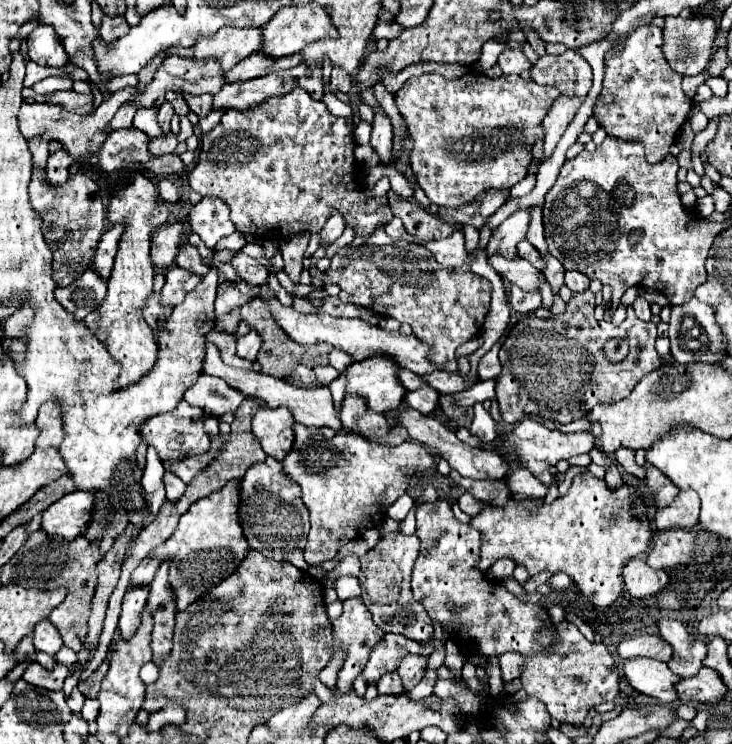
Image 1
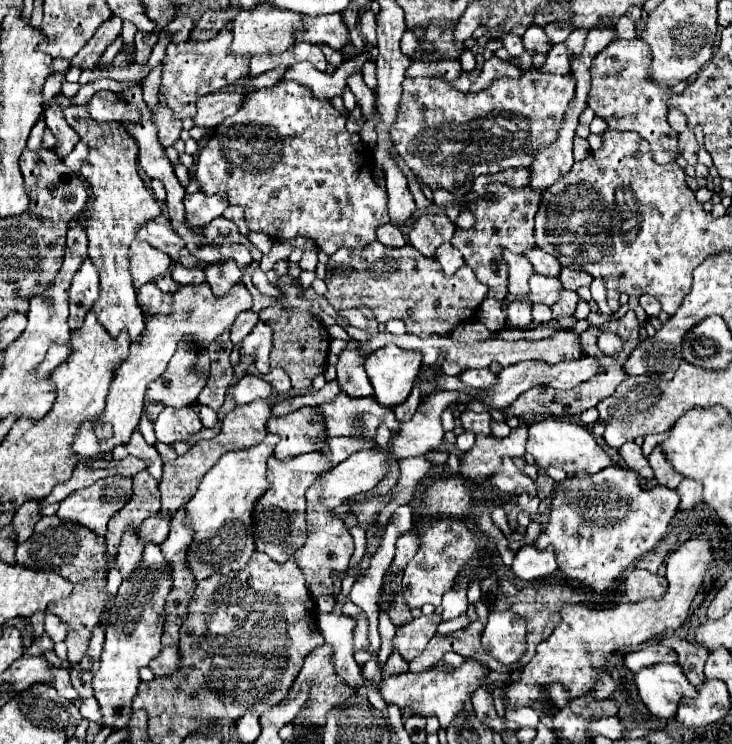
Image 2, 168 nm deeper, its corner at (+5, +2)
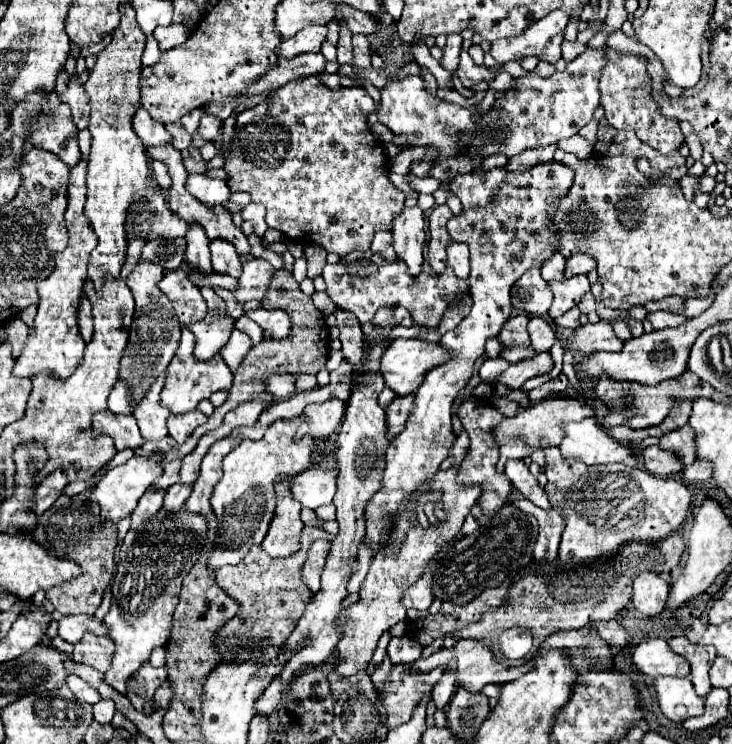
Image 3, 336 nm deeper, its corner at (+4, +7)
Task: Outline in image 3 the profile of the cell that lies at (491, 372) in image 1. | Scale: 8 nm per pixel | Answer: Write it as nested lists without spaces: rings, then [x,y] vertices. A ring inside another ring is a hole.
[[[497,357],[497,359],[487,359],[481,369],[479,369],[479,375],[481,375],[481,381],[491,385],[493,381],[497,381],[497,377],[509,367],[509,363],[503,359],[503,357]]]

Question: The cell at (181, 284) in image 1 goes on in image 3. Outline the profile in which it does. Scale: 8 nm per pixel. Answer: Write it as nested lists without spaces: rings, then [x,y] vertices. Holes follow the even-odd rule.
[[[189,225],[189,233],[185,233],[187,239],[187,251],[185,261],[201,267],[203,273],[211,275],[211,253],[209,253],[209,239],[205,237],[205,229],[201,225]]]

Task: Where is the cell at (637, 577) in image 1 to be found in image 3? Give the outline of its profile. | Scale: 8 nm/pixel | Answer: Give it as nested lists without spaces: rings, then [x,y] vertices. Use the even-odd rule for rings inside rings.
[[[641,573],[633,583],[633,605],[645,617],[657,617],[665,609],[669,581],[657,573]]]

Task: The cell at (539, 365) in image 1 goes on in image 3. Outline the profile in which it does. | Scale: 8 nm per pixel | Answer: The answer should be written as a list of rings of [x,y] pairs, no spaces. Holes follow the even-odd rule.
[[[559,375],[555,379],[543,383],[541,387],[529,391],[529,399],[531,399],[531,403],[537,403],[537,401],[543,401],[543,399],[549,399],[551,395],[561,395],[561,393],[567,391],[567,385],[569,385],[569,381],[565,379],[565,375]]]

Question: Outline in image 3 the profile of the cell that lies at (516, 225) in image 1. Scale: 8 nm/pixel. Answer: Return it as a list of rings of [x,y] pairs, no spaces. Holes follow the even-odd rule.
[[[537,267],[529,269],[511,289],[511,303],[517,313],[545,317],[549,313],[551,301],[553,293],[549,293],[549,285],[545,283]]]

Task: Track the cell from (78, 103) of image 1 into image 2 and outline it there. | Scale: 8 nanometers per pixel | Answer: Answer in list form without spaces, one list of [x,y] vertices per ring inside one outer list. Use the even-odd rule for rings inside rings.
[[[96,92],[86,104],[86,108],[88,108],[88,116],[96,122],[104,122],[104,120],[136,122],[140,118],[140,112],[134,106],[120,102],[114,96],[114,92]]]

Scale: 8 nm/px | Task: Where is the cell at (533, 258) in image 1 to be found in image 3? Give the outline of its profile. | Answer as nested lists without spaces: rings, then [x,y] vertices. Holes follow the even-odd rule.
[[[559,253],[557,257],[553,255],[553,259],[541,267],[541,275],[545,281],[563,281],[565,279],[563,271],[565,271],[565,257]]]

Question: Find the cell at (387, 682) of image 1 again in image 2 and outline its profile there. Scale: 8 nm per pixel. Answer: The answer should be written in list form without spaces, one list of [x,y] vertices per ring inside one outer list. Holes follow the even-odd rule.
[[[392,652],[388,662],[382,666],[382,678],[394,676],[394,674],[404,674],[404,672],[408,672],[408,662],[402,660],[398,652]]]

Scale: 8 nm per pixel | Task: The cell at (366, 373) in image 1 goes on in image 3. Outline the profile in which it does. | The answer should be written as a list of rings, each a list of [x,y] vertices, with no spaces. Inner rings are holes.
[[[395,339],[383,359],[381,371],[387,387],[397,395],[415,393],[425,373],[443,361],[449,361],[449,349],[423,339]]]

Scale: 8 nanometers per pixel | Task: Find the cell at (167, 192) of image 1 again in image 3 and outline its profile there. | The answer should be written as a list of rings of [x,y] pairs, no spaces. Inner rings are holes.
[[[153,161],[151,167],[153,167],[153,179],[157,181],[157,185],[159,185],[161,189],[169,189],[171,179],[169,179],[169,171],[165,169],[165,163],[161,163],[161,161]]]

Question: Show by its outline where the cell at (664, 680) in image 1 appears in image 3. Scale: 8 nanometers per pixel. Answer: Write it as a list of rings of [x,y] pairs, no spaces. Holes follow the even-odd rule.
[[[659,677],[655,679],[655,691],[661,711],[673,723],[703,713],[703,699],[695,693],[689,677]]]

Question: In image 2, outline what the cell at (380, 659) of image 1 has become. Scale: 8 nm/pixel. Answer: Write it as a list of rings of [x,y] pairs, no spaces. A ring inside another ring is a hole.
[[[432,614],[432,616],[420,616],[414,618],[412,622],[404,624],[398,628],[396,636],[392,638],[392,646],[396,652],[400,652],[400,656],[410,662],[414,660],[430,642],[430,638],[436,634],[436,628],[440,624],[440,616]]]

